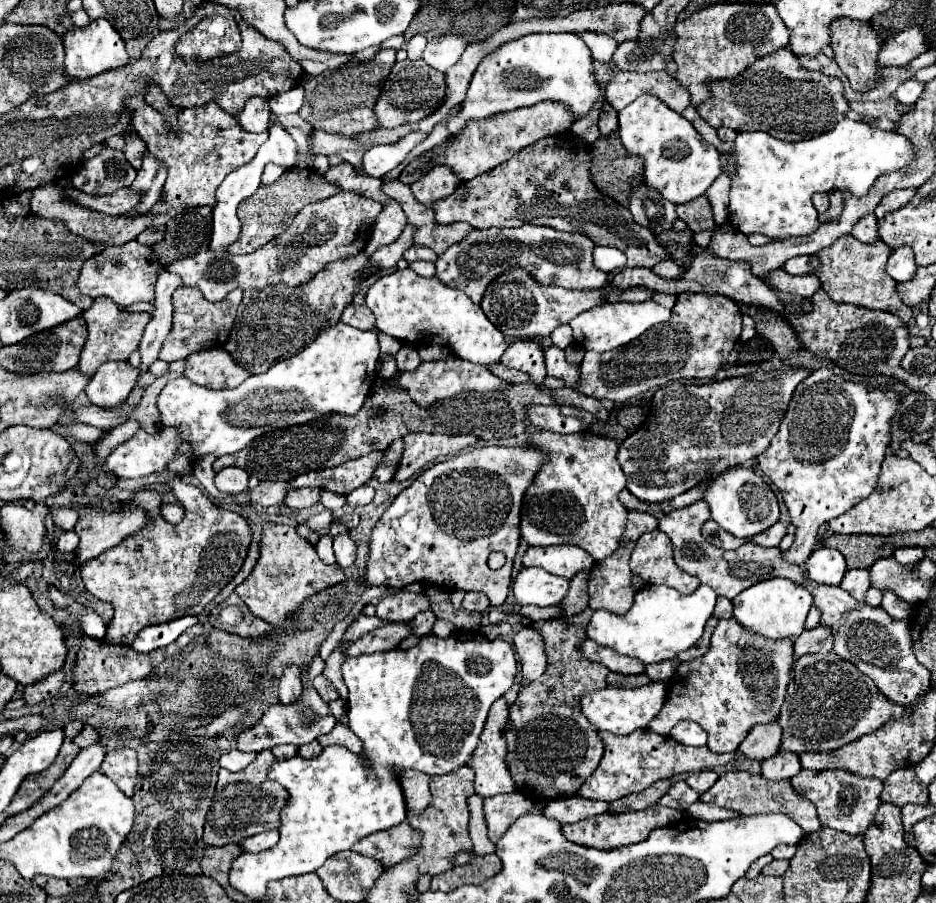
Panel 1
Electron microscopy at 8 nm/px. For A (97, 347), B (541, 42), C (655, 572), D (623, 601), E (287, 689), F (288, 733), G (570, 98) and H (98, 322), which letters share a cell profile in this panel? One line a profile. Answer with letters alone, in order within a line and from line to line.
A H
B G
C
D
E
F

